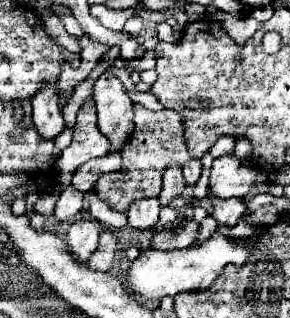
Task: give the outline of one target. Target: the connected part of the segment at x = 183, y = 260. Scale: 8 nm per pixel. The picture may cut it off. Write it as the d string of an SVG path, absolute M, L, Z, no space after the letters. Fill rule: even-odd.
M215 232L209 240L199 246L191 246L185 250L145 250L131 262L125 274L125 284L131 292L137 294L137 300L161 300L163 296L175 296L177 292L205 290L213 284L217 274L225 264L241 266L249 256L249 246L241 242L233 242L227 236Z

